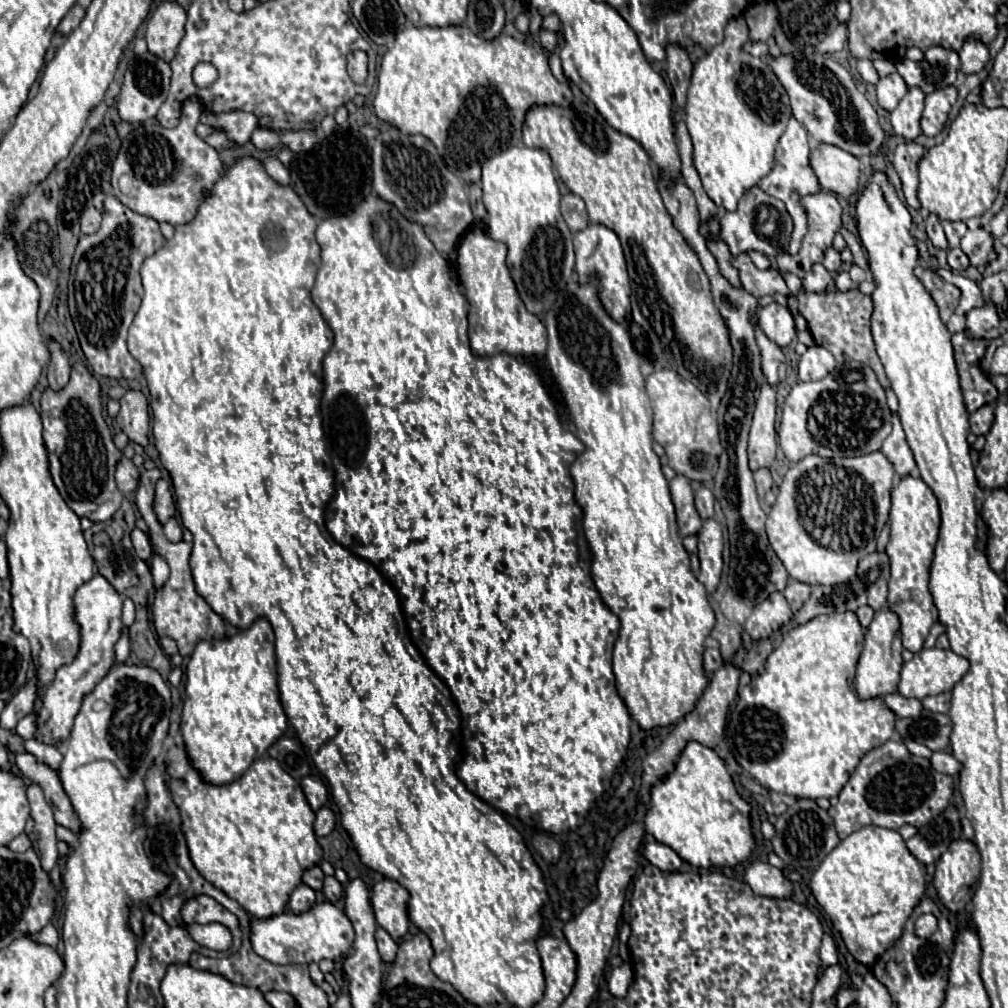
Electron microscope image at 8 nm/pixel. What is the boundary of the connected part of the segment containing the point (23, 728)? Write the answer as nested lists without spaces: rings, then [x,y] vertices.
[[[34,710],[26,716],[26,718],[22,718],[18,722],[18,726],[16,726],[16,732],[22,736],[22,738],[34,738]]]

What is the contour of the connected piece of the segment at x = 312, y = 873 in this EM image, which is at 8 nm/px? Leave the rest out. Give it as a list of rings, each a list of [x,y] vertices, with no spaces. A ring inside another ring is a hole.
[[[314,866],[314,868],[310,868],[310,870],[304,872],[304,884],[310,886],[312,890],[316,890],[316,892],[322,890],[322,878],[326,878],[326,876],[320,870],[320,866]]]

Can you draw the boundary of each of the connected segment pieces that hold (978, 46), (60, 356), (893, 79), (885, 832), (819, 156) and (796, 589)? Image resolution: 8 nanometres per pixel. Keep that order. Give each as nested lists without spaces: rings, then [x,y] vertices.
[[[968,40],[962,46],[962,50],[958,52],[958,56],[960,56],[960,70],[964,74],[980,72],[986,66],[988,58],[990,58],[988,56],[988,48],[978,40]]]
[[[56,340],[48,342],[48,350],[50,350],[50,364],[48,364],[48,374],[46,374],[48,386],[52,390],[60,390],[60,388],[64,388],[64,384],[70,378],[68,354],[64,352],[64,348]]]
[[[894,72],[894,74],[886,76],[886,78],[880,78],[876,90],[878,90],[880,108],[884,108],[886,112],[892,112],[898,106],[898,102],[906,96],[908,86],[902,80],[902,76],[898,72]]]
[[[864,826],[844,838],[810,878],[810,890],[830,916],[850,954],[872,966],[902,936],[904,924],[922,900],[926,880],[918,860],[896,830]]]
[[[818,144],[810,154],[820,186],[842,198],[850,198],[860,188],[860,160],[846,150],[830,144]]]
[[[790,580],[784,590],[784,596],[786,596],[790,608],[794,612],[798,612],[802,608],[802,604],[806,602],[806,598],[810,598],[810,586],[804,582],[798,582],[798,580]]]

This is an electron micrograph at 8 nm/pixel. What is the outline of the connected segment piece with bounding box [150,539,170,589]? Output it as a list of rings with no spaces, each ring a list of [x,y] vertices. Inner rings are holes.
[[[150,539],[150,543],[153,549],[151,573],[153,577],[155,589],[160,589],[166,583],[170,575],[170,570],[167,563],[161,558],[155,551],[153,543]]]

